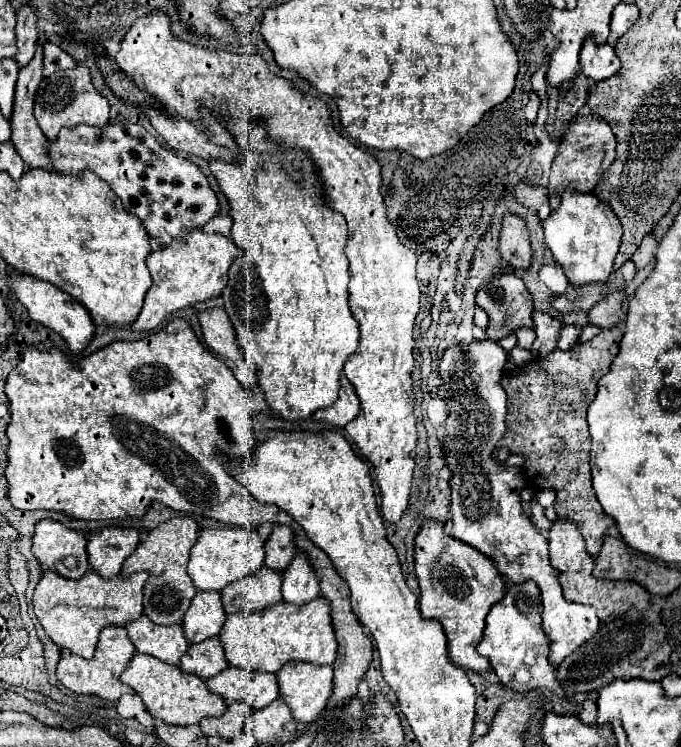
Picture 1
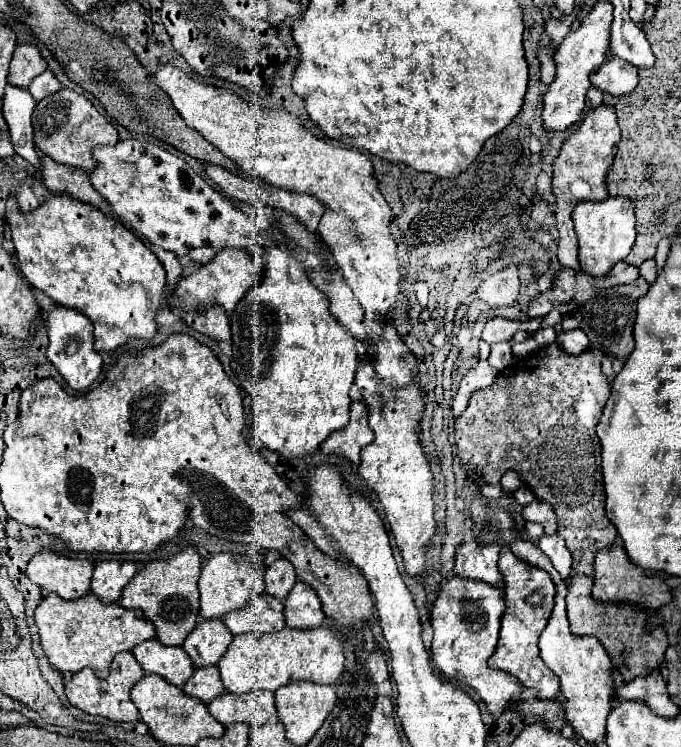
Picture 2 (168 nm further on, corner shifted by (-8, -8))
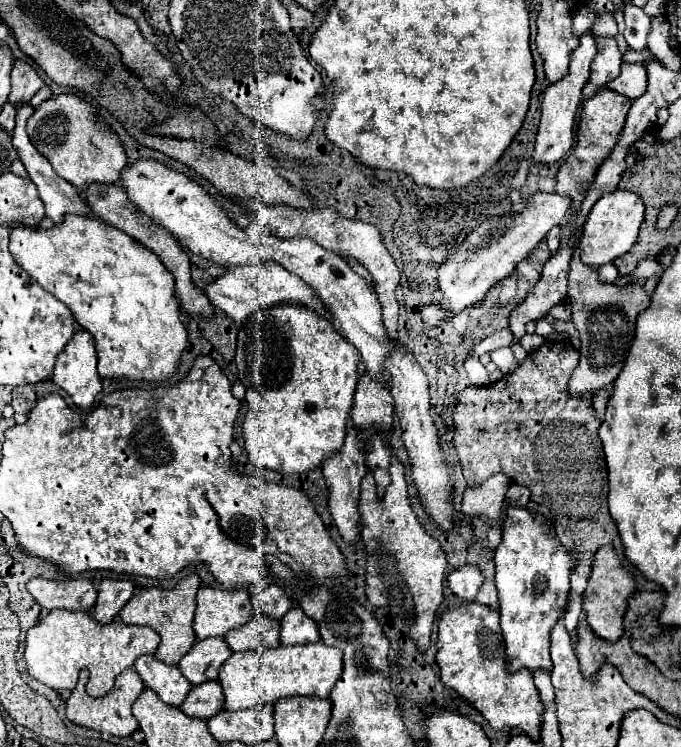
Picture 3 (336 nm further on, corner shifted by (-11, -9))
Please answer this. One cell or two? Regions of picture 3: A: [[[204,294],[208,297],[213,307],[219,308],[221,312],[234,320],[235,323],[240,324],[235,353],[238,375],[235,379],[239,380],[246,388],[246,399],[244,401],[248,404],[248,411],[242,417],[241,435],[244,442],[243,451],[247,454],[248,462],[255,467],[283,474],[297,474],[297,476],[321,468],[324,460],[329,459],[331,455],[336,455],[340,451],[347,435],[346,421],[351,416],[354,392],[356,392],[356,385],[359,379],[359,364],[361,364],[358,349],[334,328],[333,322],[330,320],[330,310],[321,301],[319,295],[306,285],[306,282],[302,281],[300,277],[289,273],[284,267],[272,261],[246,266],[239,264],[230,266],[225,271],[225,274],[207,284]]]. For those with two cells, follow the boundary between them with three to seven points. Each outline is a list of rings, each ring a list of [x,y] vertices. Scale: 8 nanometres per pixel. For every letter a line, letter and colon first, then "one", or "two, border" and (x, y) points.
A: two, border (329, 319), (304, 306), (277, 304), (274, 307), (256, 311), (245, 321), (239, 323)

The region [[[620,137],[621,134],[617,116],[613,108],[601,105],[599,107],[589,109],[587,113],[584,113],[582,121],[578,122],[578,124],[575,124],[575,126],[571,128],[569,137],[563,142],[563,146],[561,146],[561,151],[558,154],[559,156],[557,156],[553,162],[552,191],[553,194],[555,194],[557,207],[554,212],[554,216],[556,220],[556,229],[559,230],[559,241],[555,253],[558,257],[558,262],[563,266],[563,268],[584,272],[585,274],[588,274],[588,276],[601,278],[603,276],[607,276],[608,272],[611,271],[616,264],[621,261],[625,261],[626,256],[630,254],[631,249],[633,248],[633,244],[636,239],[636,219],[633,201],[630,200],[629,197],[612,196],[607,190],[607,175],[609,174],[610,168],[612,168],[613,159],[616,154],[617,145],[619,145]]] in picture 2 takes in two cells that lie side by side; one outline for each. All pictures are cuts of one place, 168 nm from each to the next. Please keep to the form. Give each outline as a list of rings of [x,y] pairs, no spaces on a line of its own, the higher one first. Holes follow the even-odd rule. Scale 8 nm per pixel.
[[[601,105],[593,109],[589,109],[584,113],[582,121],[575,124],[571,128],[569,137],[563,142],[559,156],[553,162],[553,175],[552,175],[552,191],[555,194],[556,207],[554,212],[556,220],[556,229],[559,230],[559,241],[557,250],[555,250],[558,262],[563,268],[580,271],[578,260],[578,240],[575,235],[574,222],[572,220],[573,210],[580,201],[602,201],[610,196],[607,190],[607,175],[613,165],[613,159],[616,154],[617,145],[620,141],[620,129],[617,121],[617,116],[613,108]]]
[[[608,196],[602,201],[580,201],[572,213],[578,240],[580,272],[601,278],[616,264],[625,261],[636,239],[636,219],[633,201],[624,196]]]

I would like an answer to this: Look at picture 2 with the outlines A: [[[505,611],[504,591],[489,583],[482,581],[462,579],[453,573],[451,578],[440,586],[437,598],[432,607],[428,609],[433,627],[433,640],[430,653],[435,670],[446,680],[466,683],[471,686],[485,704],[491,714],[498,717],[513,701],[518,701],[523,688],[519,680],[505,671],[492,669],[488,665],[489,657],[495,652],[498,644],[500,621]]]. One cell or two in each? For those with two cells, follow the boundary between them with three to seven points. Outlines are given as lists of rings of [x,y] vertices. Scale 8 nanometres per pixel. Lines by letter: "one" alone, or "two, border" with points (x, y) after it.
A: one

